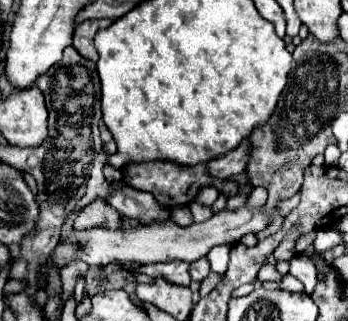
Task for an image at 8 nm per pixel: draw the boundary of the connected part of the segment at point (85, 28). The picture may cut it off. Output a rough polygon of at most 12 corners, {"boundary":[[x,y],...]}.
{"boundary":[[84,20],[76,26],[74,48],[96,62],[94,34],[114,20]]}

